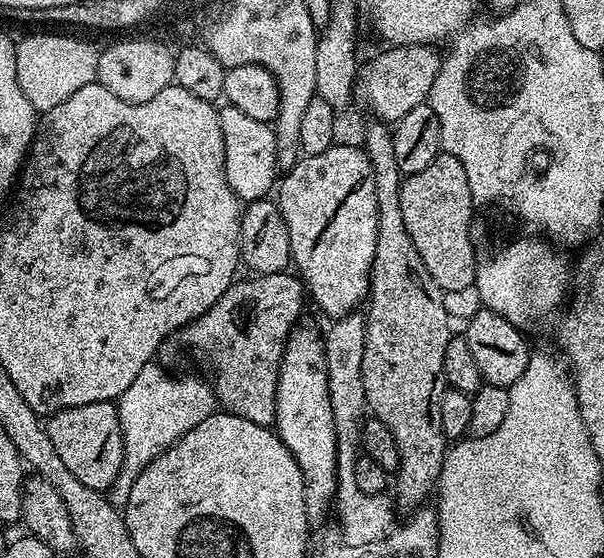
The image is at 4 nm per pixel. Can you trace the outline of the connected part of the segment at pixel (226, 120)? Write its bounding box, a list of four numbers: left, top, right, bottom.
[219,105,280,203]

